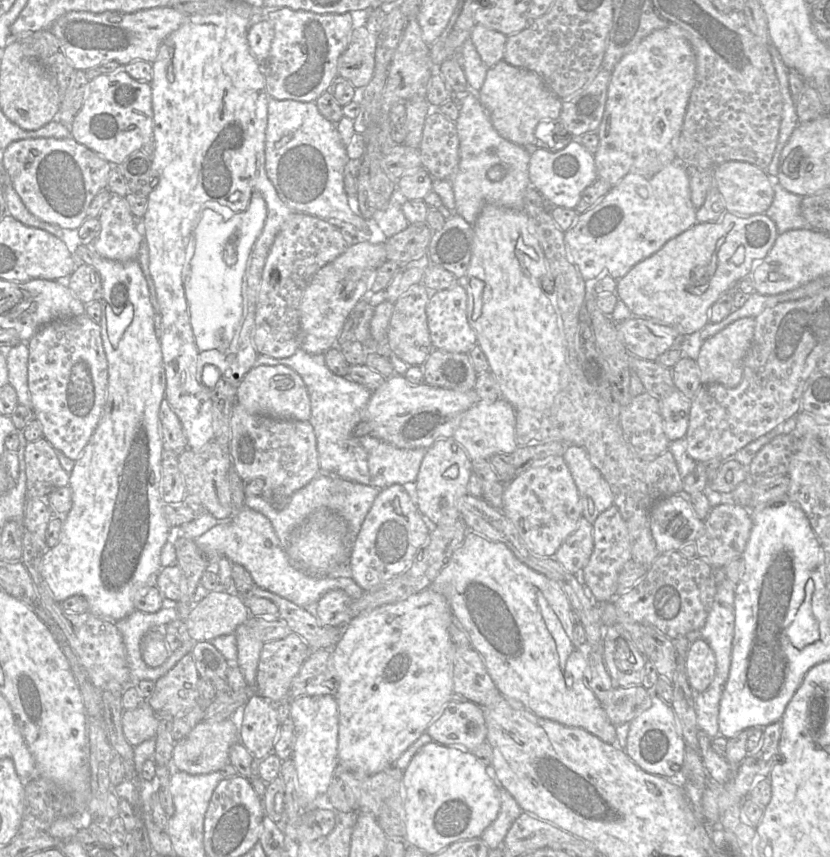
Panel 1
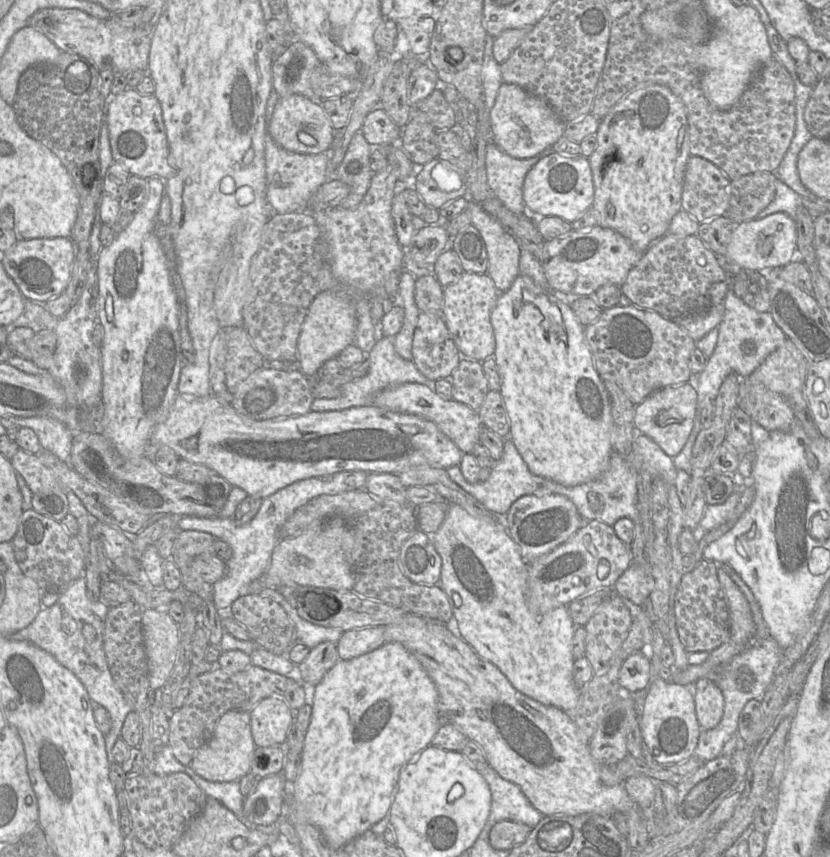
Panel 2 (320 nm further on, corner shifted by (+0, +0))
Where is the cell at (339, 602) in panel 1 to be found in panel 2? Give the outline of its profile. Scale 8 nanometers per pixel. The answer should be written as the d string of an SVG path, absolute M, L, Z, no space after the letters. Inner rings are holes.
M322 642L318 644L298 665L300 681L316 686L338 660L339 655L335 643Z

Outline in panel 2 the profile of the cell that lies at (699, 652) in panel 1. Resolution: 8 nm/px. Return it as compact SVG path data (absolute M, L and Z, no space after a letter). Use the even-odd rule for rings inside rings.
M709 678L699 679L692 693L695 700L696 716L702 729L713 729L724 713L724 696L718 685Z

